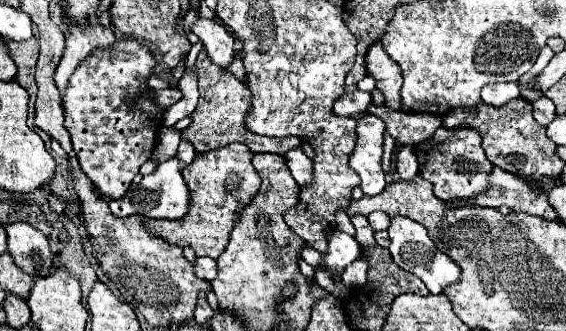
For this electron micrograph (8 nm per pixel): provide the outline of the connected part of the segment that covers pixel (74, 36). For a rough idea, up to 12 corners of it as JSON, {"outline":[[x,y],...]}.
{"outline":[[63,16],[65,52],[55,70],[61,94],[75,68],[97,48],[111,48],[111,28],[73,26]]}

